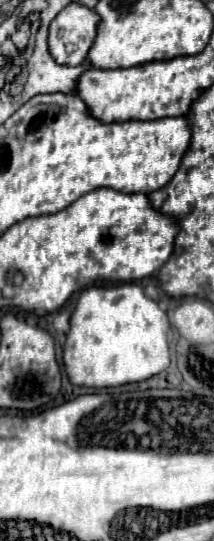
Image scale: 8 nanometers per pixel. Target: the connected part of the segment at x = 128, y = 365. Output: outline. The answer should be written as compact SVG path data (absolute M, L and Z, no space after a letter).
M136 283L86 289L72 311L70 333L64 345L62 359L70 383L102 389L158 375L170 365L168 329L166 313Z

